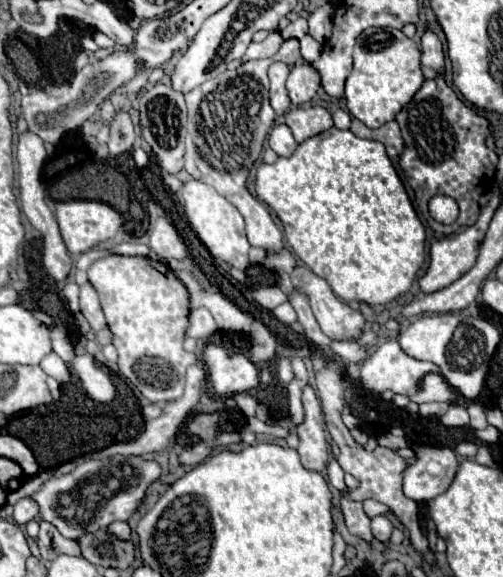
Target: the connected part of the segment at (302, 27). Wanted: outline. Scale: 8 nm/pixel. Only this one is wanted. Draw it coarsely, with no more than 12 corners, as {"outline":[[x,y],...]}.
{"outline":[[307,19],[291,21],[281,31],[283,39],[301,39],[307,33]]}

